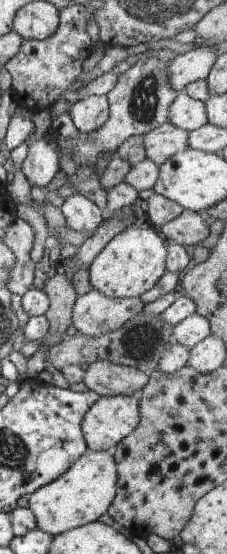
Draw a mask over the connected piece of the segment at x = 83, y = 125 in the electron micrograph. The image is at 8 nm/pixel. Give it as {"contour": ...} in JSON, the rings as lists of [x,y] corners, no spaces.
{"contour":[[[98,95],[80,99],[72,106],[70,115],[75,128],[80,133],[93,133],[107,123],[109,117],[108,99]]]}

